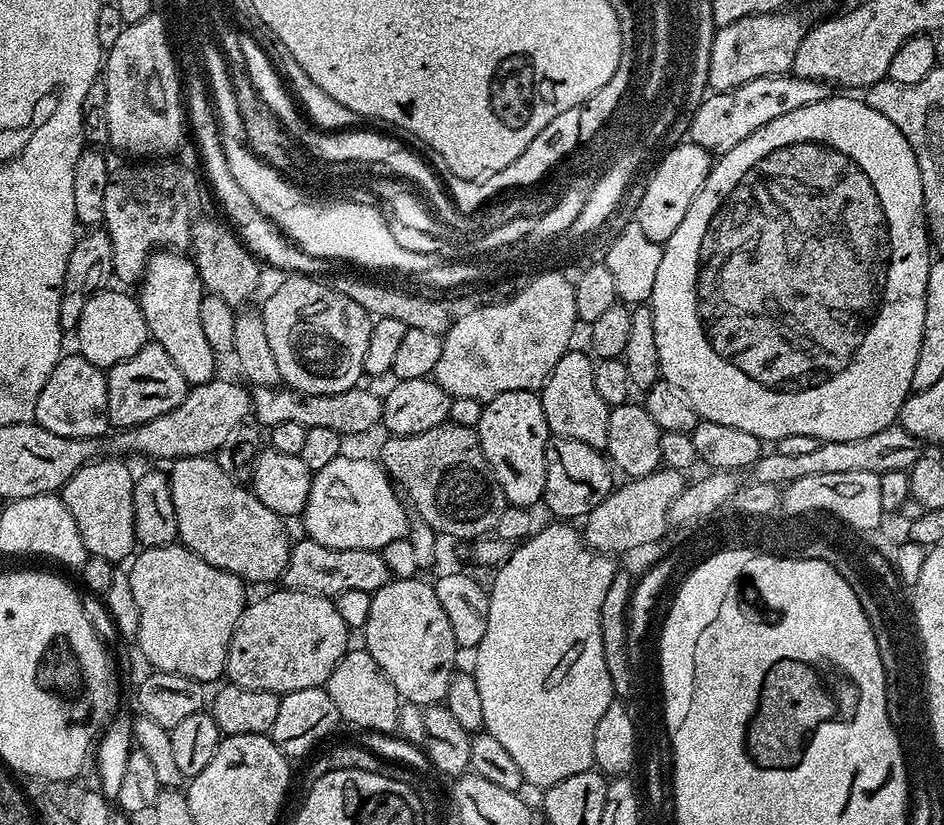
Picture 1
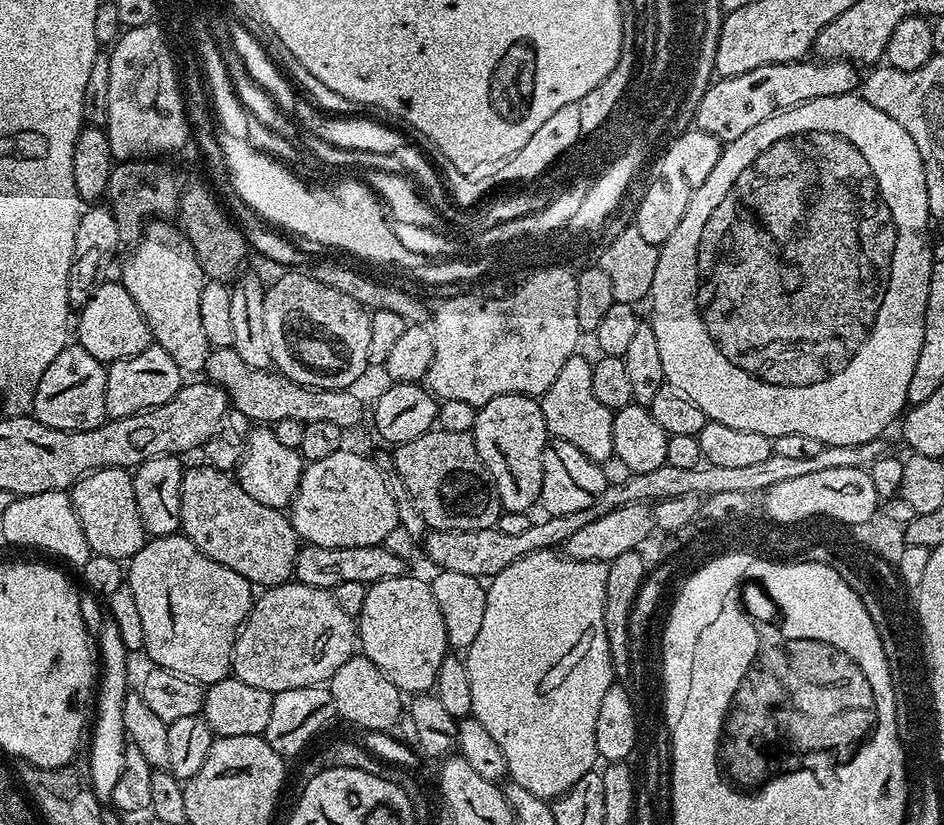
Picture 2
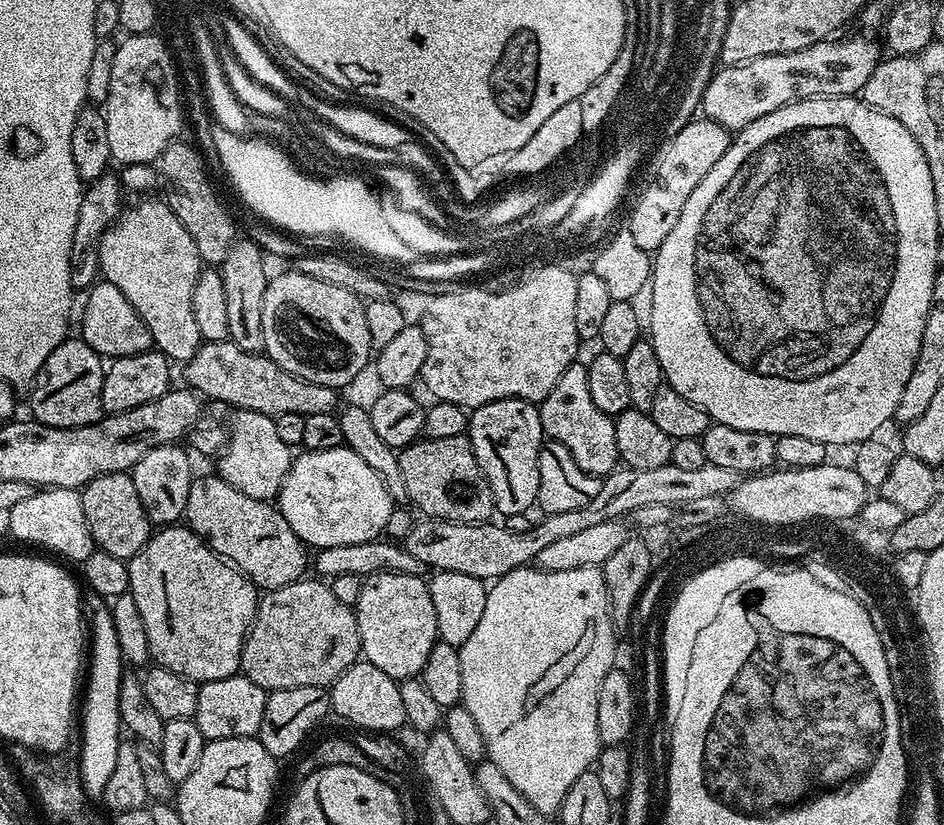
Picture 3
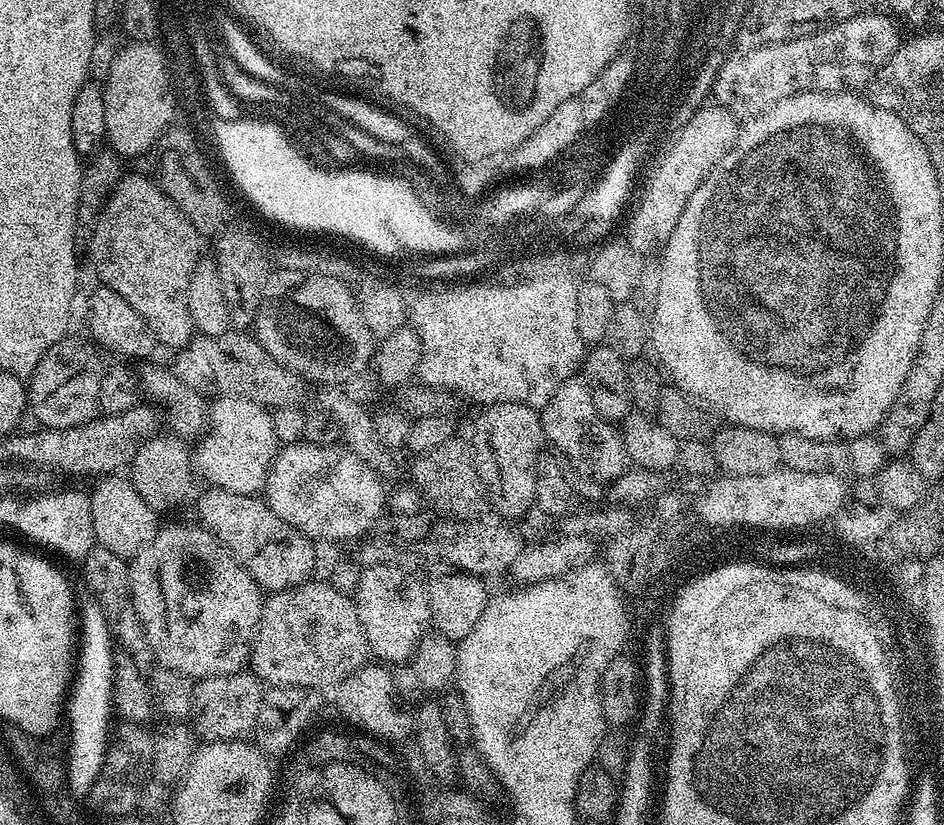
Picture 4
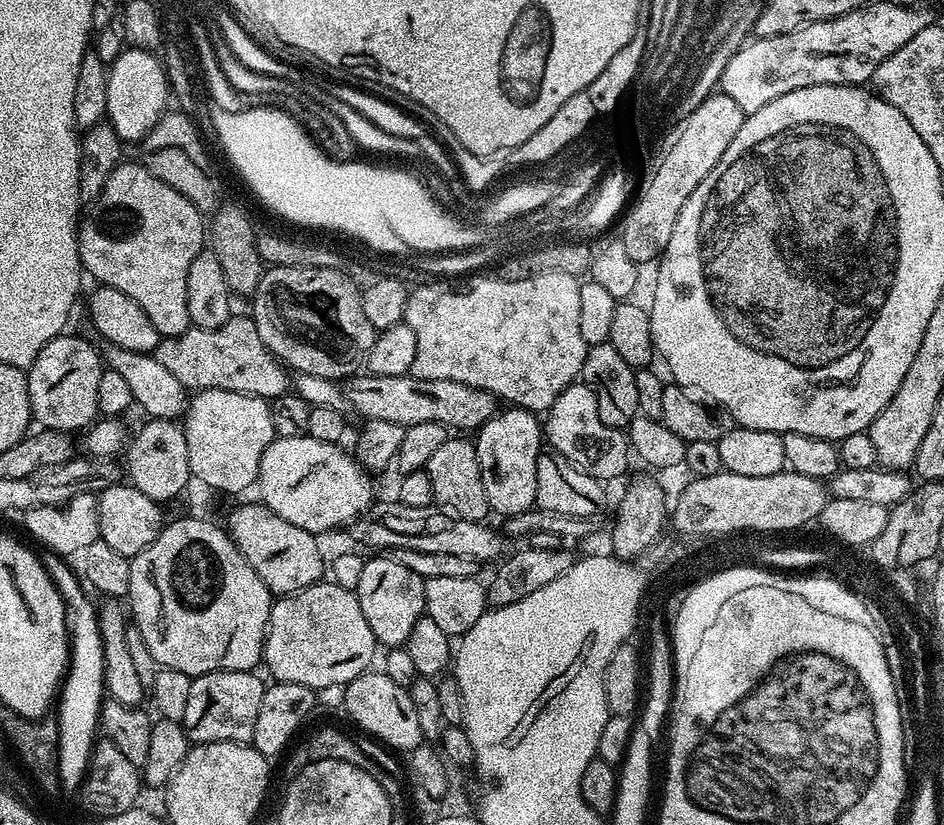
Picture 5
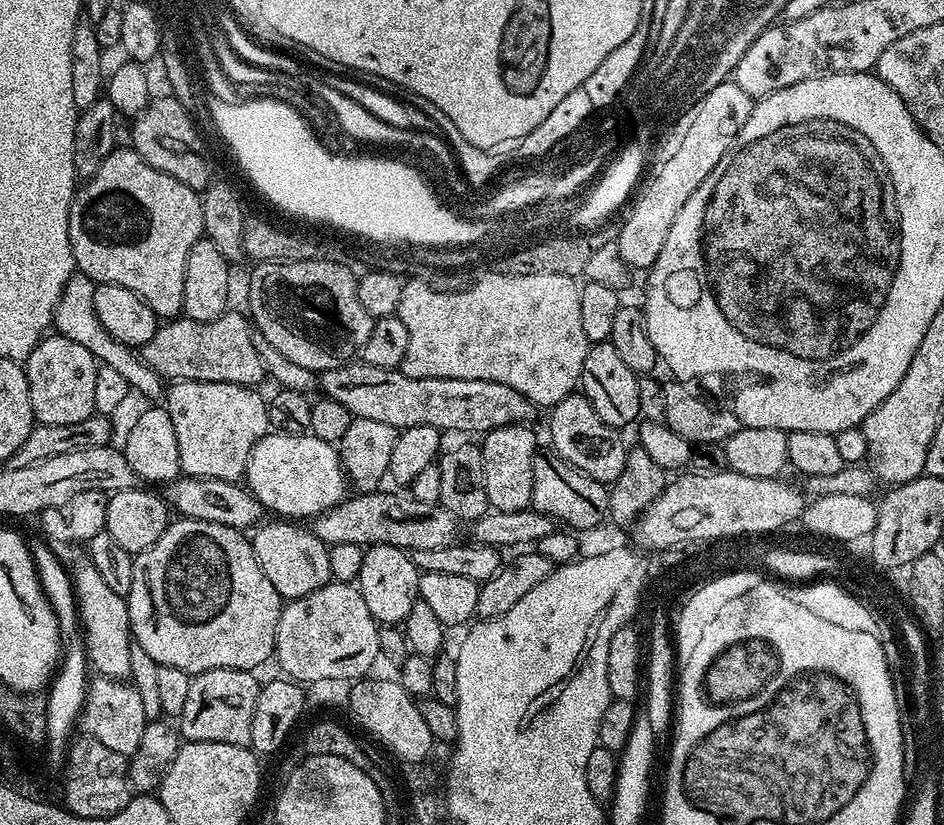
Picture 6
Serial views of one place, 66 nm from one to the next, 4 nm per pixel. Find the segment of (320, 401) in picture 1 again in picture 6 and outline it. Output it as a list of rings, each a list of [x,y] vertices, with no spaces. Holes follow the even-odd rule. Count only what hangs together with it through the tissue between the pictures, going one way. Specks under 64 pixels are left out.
[[[229,310],[217,320],[198,322],[172,318],[157,327],[150,342],[139,345],[140,361],[160,375],[161,381],[192,381],[194,383],[226,382],[256,386],[265,379],[258,350],[254,348],[253,325],[243,312]]]

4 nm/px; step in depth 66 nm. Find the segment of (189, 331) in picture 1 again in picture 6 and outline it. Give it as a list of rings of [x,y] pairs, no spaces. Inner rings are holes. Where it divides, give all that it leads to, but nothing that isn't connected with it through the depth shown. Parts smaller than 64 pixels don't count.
[[[135,150],[120,151],[113,151],[107,156],[103,166],[87,182],[81,183],[72,197],[68,211],[72,257],[76,259],[79,275],[87,276],[93,284],[126,286],[126,290],[141,296],[157,317],[179,317],[184,306],[186,258],[204,236],[204,223],[200,217],[201,197],[197,189],[185,184],[165,182],[163,179],[147,184],[144,175],[149,175],[150,169],[143,158]]]

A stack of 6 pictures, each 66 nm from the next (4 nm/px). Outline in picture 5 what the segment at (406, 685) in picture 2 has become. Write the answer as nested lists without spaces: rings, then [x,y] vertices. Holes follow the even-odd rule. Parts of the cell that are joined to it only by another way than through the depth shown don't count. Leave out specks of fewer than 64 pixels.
[[[376,554],[373,560],[369,559],[366,564],[366,579],[358,582],[354,589],[358,602],[367,605],[364,609],[366,622],[370,622],[370,630],[374,630],[377,641],[381,645],[395,645],[397,642],[407,641],[412,632],[412,625],[420,619],[425,611],[424,593],[408,592],[408,588],[417,587],[418,577],[409,568],[402,566],[399,559],[390,557],[388,554]],[[368,588],[372,593],[368,596]],[[372,607],[372,608],[371,608]],[[396,640],[396,641],[395,641]]]

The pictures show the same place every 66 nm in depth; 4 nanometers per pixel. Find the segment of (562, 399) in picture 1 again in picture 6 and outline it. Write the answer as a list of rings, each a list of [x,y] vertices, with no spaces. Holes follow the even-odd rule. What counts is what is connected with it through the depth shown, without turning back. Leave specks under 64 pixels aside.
[[[583,394],[567,396],[562,402],[558,402],[551,412],[552,421],[548,424],[548,432],[552,435],[551,451],[591,480],[597,480],[605,486],[615,482],[618,474],[622,474],[626,455],[625,445],[622,446],[616,441],[617,429],[600,421]]]

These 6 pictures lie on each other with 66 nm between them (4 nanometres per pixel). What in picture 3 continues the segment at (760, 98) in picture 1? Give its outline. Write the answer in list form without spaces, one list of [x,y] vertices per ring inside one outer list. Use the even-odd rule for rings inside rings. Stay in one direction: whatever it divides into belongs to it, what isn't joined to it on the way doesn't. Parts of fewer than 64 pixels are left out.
[[[848,36],[845,40],[820,40],[806,50],[770,54],[745,64],[729,64],[716,70],[700,102],[703,115],[718,122],[729,133],[741,132],[750,122],[797,100],[817,96],[856,96],[863,93],[870,74],[882,59],[880,48],[868,36]]]

